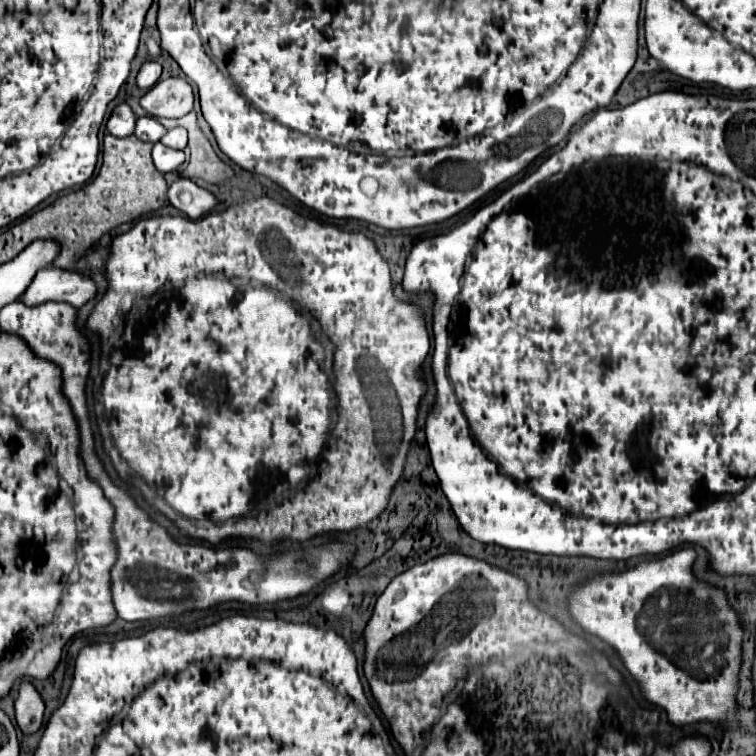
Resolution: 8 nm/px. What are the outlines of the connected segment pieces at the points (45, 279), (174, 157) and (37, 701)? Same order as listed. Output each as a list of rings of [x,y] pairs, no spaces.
[[[43,268],[35,274],[31,286],[19,300],[25,306],[39,306],[43,302],[65,302],[73,308],[79,308],[95,296],[95,290],[95,284],[81,274]]]
[[[157,142],[157,144],[153,146],[151,156],[153,156],[153,164],[155,164],[155,168],[157,168],[159,172],[173,172],[173,170],[177,170],[177,168],[183,164],[183,160],[185,160],[185,154],[183,154],[181,150],[167,148],[167,146],[163,146],[161,142]]]
[[[21,682],[15,700],[15,714],[17,714],[17,724],[25,734],[37,732],[41,728],[43,710],[45,704],[35,686],[31,682]]]

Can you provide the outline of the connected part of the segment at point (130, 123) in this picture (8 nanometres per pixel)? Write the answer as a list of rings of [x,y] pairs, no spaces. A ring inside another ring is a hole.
[[[119,104],[107,120],[107,130],[117,138],[127,138],[135,130],[135,114],[127,104]]]

